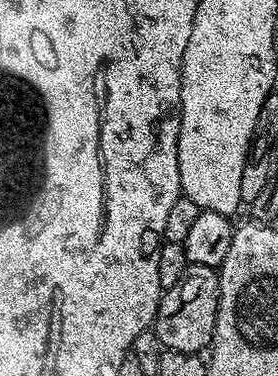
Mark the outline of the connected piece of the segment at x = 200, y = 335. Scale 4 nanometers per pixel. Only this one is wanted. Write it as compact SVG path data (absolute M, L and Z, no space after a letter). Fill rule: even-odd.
M190 265L186 275L177 285L162 292L159 308L155 314L153 330L164 349L177 353L206 352L217 325L217 301L219 300L219 276L216 268L205 265Z

